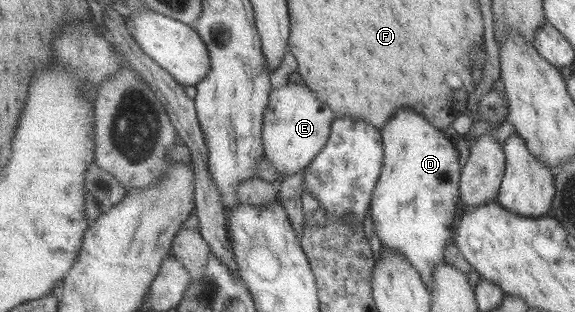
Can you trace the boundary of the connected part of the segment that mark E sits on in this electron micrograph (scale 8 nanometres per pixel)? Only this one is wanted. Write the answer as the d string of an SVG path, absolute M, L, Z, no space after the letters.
M287 82L273 88L263 119L264 157L274 173L283 177L299 173L319 155L331 135L335 114L326 103L319 101L306 84Z

